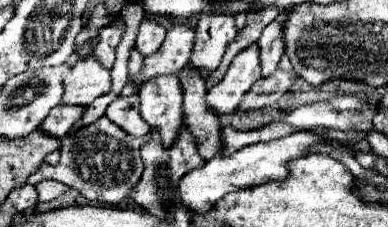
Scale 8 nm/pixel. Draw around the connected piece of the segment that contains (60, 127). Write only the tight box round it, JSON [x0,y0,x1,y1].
[43,104,85,138]

